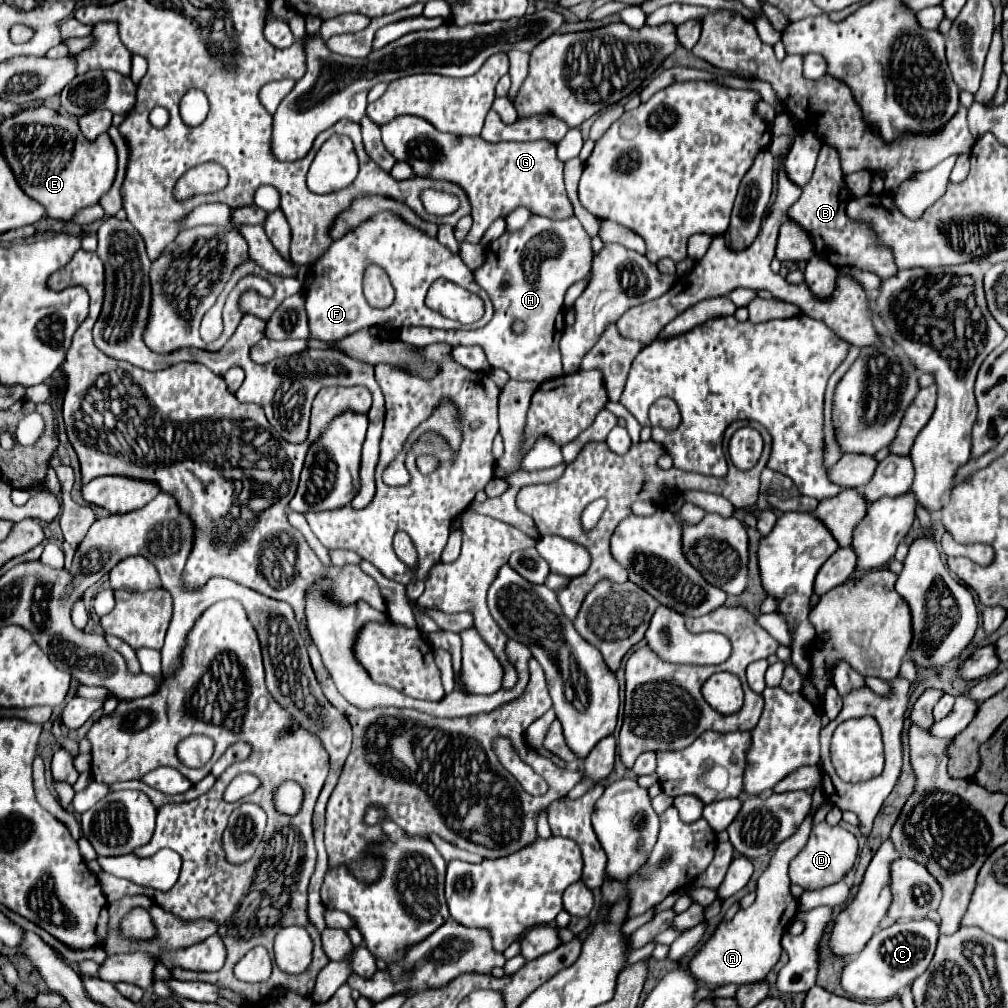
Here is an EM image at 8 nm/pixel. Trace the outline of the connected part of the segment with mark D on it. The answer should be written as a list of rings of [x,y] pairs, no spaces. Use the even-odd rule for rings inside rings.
[[[828,822],[814,824],[810,832],[808,844],[798,852],[798,856],[790,862],[790,880],[804,890],[818,890],[840,882],[848,870],[854,868],[858,856],[858,840],[854,834],[840,826],[830,826]]]

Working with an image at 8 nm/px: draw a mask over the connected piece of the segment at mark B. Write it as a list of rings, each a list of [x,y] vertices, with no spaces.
[[[822,146],[814,168],[814,176],[806,184],[806,188],[802,188],[802,196],[788,208],[788,218],[800,224],[820,246],[828,246],[836,258],[830,262],[836,264],[838,268],[858,266],[862,270],[878,274],[880,278],[888,278],[896,274],[892,252],[888,248],[878,248],[874,240],[874,232],[868,232],[866,224],[854,224],[852,220],[848,220],[846,216],[848,200],[850,200],[850,192],[844,184],[844,176],[838,164],[838,152],[834,152],[834,148]]]

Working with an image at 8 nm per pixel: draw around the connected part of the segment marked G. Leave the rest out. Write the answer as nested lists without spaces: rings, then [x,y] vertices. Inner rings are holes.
[[[398,116],[392,122],[382,126],[382,142],[388,148],[388,152],[402,162],[408,162],[414,168],[414,174],[418,176],[430,176],[430,178],[438,178],[442,180],[442,176],[446,176],[446,180],[462,186],[470,198],[472,204],[472,228],[466,234],[466,242],[470,244],[478,244],[484,236],[484,232],[488,230],[488,226],[500,218],[510,214],[514,208],[518,206],[526,206],[532,208],[534,214],[538,216],[546,216],[546,218],[554,218],[554,220],[562,220],[562,218],[570,218],[572,212],[572,204],[566,196],[566,188],[564,188],[564,178],[562,178],[562,168],[564,164],[556,158],[556,146],[548,140],[536,140],[536,142],[484,142],[480,140],[480,136],[470,138],[470,136],[454,136],[454,134],[442,134],[438,132],[430,122],[426,122],[424,118],[414,118],[414,116]]]

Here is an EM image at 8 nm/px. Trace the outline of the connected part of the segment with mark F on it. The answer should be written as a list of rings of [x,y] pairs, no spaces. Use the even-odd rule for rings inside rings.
[[[380,212],[372,216],[370,220],[362,222],[342,238],[334,240],[326,252],[310,266],[310,276],[314,276],[314,284],[310,288],[304,286],[304,310],[308,314],[308,326],[310,326],[310,338],[332,342],[342,340],[362,328],[372,326],[384,326],[388,324],[392,328],[392,334],[398,332],[402,326],[428,326],[428,328],[482,328],[492,318],[492,302],[486,296],[478,284],[474,284],[472,270],[466,268],[462,258],[454,252],[450,252],[448,246],[442,246],[436,238],[430,238],[426,232],[410,226],[400,216],[392,212]],[[368,266],[382,266],[386,274],[390,276],[390,282],[396,290],[396,302],[390,308],[376,310],[368,306],[364,294],[362,294],[362,274]],[[438,278],[448,278],[454,284],[478,294],[484,300],[486,312],[484,316],[470,324],[462,326],[460,322],[448,320],[442,314],[430,310],[424,304],[426,292],[430,284]]]

